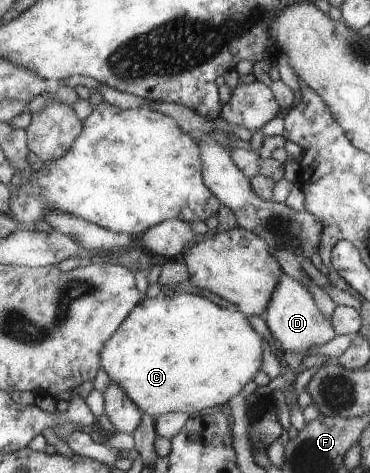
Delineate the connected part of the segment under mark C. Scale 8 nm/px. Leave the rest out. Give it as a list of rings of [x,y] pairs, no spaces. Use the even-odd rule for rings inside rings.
[[[184,290],[145,298],[129,314],[117,333],[107,340],[102,351],[102,368],[139,409],[155,419],[171,412],[198,416],[214,407],[226,408],[231,397],[243,394],[243,387],[253,381],[264,364],[265,341],[247,318],[239,309],[232,311],[219,307],[203,296]]]

